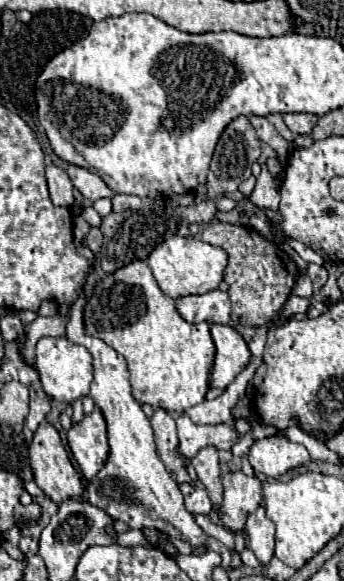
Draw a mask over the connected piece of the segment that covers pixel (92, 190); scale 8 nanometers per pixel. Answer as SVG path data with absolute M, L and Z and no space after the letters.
M70 164L70 166L68 166L68 176L70 176L74 188L76 188L86 200L96 202L98 198L112 198L112 196L114 196L114 192L104 184L104 180L102 180L96 172L90 172L90 170L86 170L86 168L80 168L80 166Z

